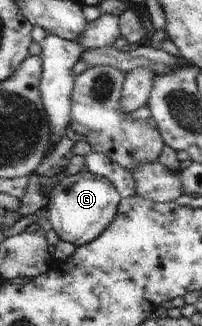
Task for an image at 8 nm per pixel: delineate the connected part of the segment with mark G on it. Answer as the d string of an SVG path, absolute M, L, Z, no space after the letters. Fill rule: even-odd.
M84 169L56 183L50 198L46 211L51 230L61 240L69 241L77 247L95 241L112 224L123 199L119 190L106 177Z

